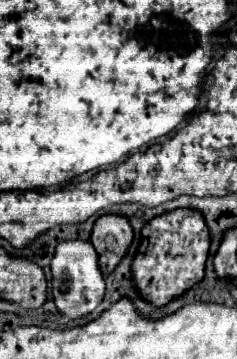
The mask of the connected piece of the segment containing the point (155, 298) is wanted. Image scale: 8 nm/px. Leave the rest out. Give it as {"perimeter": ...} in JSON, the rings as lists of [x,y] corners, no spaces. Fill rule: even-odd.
{"perimeter":[[[174,210],[152,218],[142,228],[142,246],[132,262],[132,282],[138,294],[156,308],[166,306],[170,300],[182,296],[204,278],[204,264],[208,258],[210,234],[200,212]]]}

